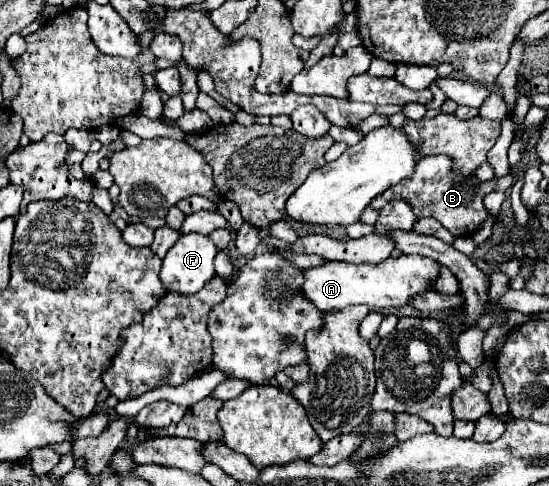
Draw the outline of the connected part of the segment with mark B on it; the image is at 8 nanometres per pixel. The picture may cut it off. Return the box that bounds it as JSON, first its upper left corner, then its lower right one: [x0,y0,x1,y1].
[369,154,515,236]

